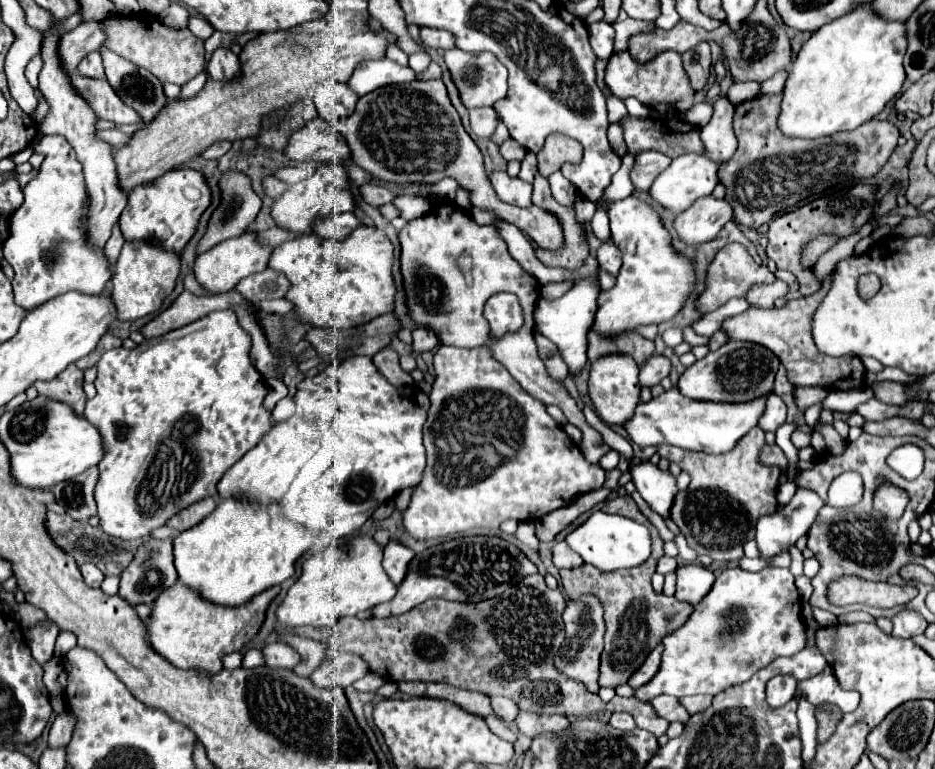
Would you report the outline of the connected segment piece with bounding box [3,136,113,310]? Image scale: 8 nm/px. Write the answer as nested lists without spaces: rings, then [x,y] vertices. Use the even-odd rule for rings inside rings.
[[[43,136],[39,140],[33,140],[33,150],[37,154],[45,154],[45,160],[39,168],[39,174],[23,188],[25,202],[19,210],[15,210],[9,216],[9,236],[3,242],[3,258],[13,266],[15,278],[13,278],[13,290],[15,290],[15,302],[23,306],[25,310],[33,310],[39,304],[65,294],[69,290],[79,290],[85,294],[101,294],[113,276],[111,262],[107,260],[105,252],[97,246],[87,244],[85,234],[85,218],[89,210],[89,196],[85,190],[85,178],[81,172],[81,162],[73,154],[73,148],[69,142],[61,136]]]

